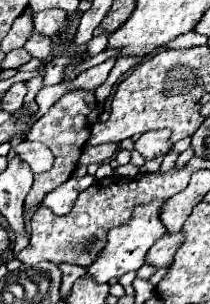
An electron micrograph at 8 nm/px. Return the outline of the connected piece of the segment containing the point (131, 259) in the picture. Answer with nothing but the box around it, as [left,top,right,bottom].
[86,201,166,283]

